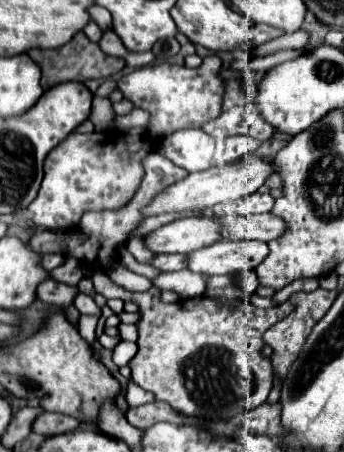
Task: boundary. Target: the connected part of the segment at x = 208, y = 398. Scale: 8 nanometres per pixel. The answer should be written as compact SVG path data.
M93 273L91 281L95 291L105 299L115 295L139 305L141 319L135 323L139 351L129 367L133 371L133 383L155 393L159 401L169 403L183 415L225 421L267 401L273 367L263 355L263 333L269 325L285 319L293 311L293 303L285 301L273 309L259 309L245 299L225 297L195 297L165 303L157 287L145 293L133 293L115 285L105 273Z

